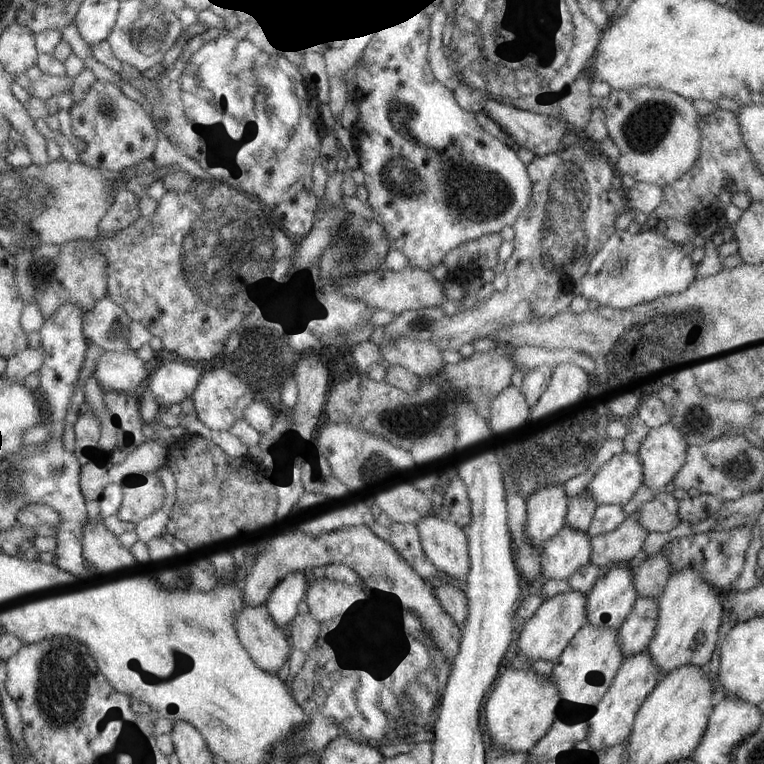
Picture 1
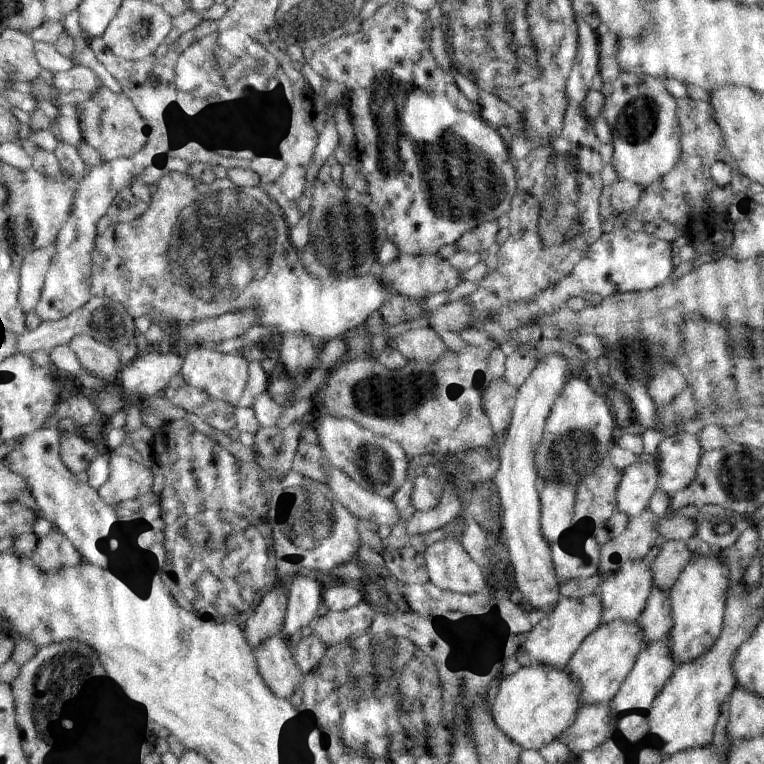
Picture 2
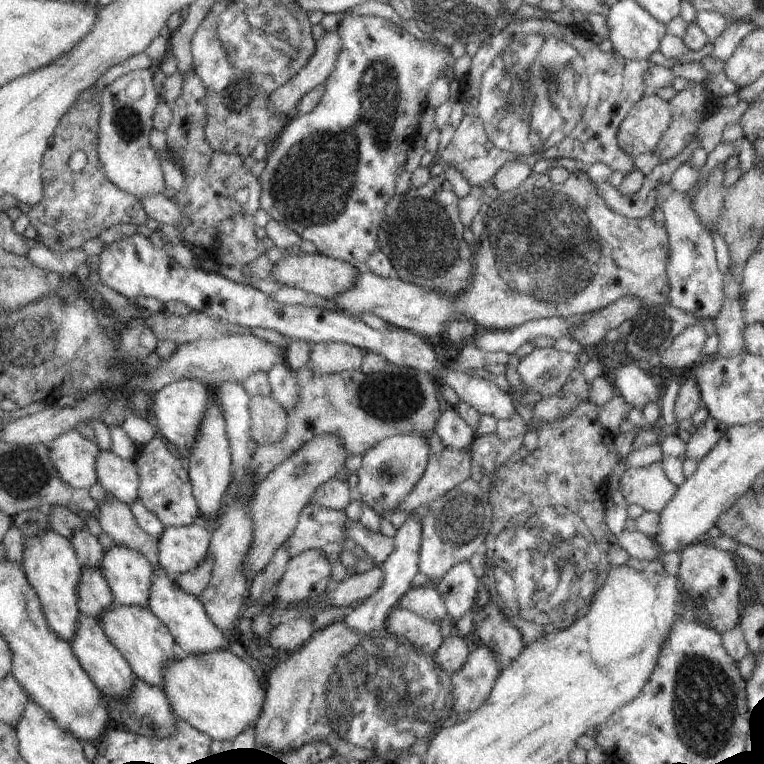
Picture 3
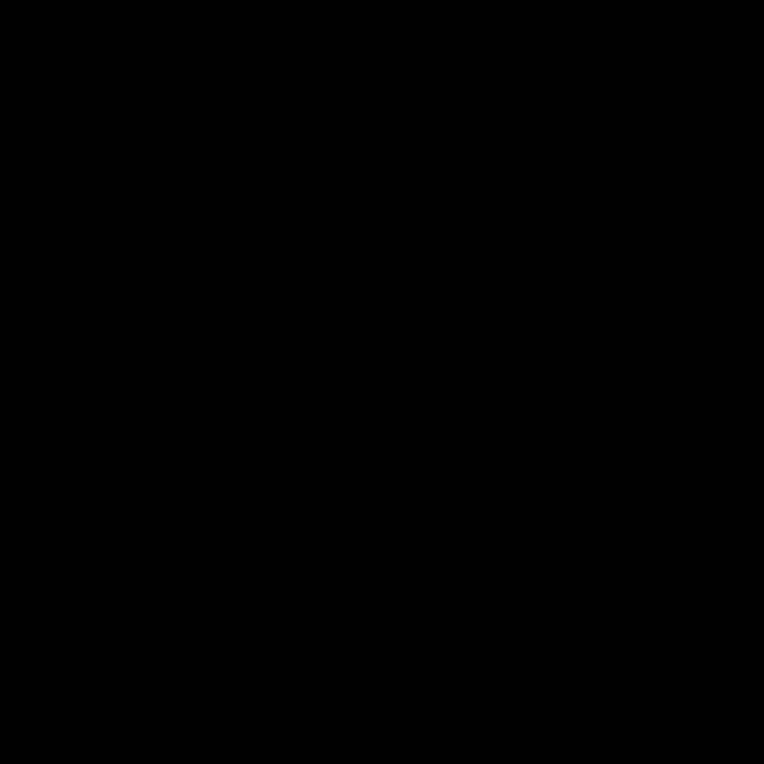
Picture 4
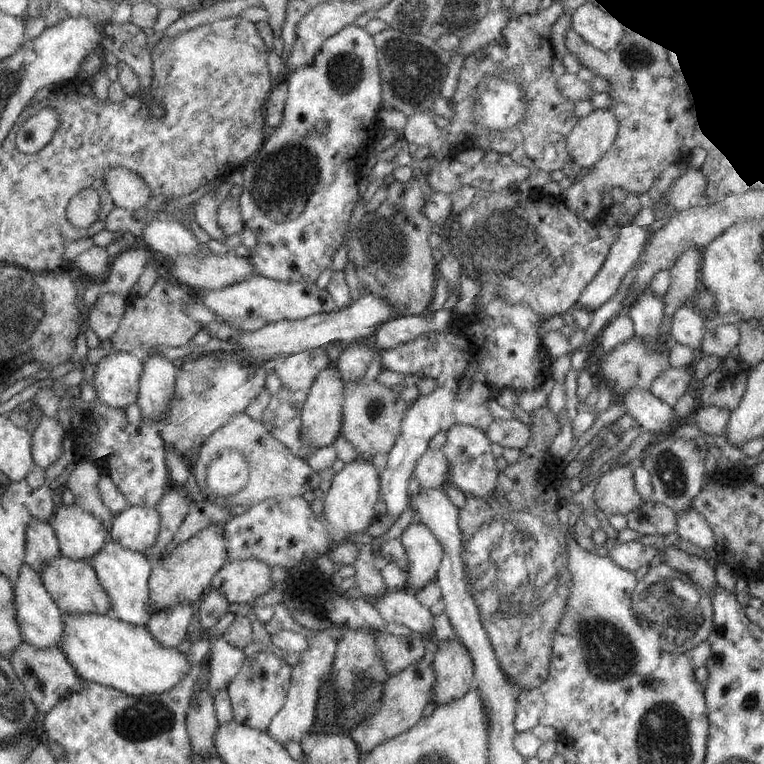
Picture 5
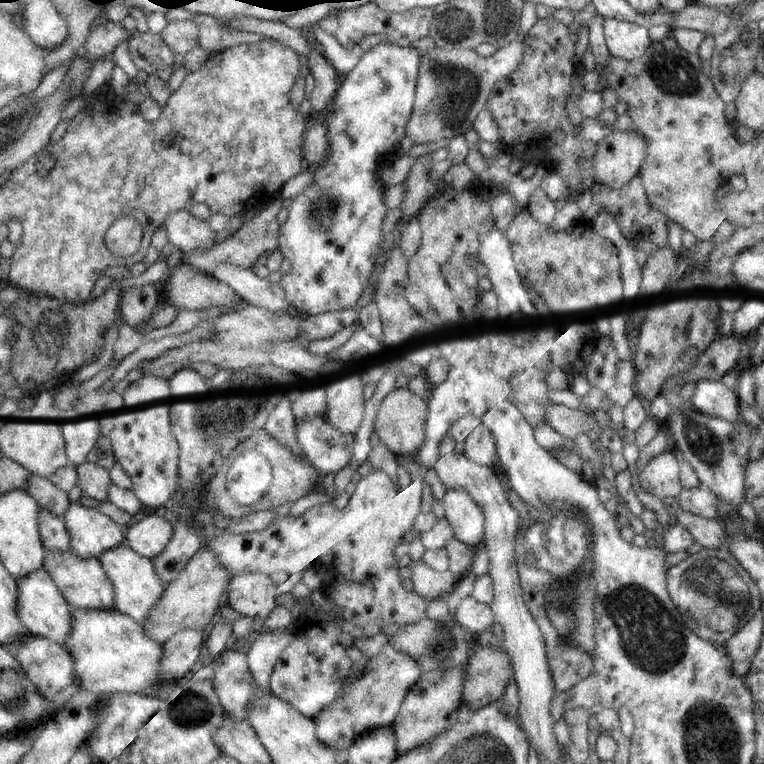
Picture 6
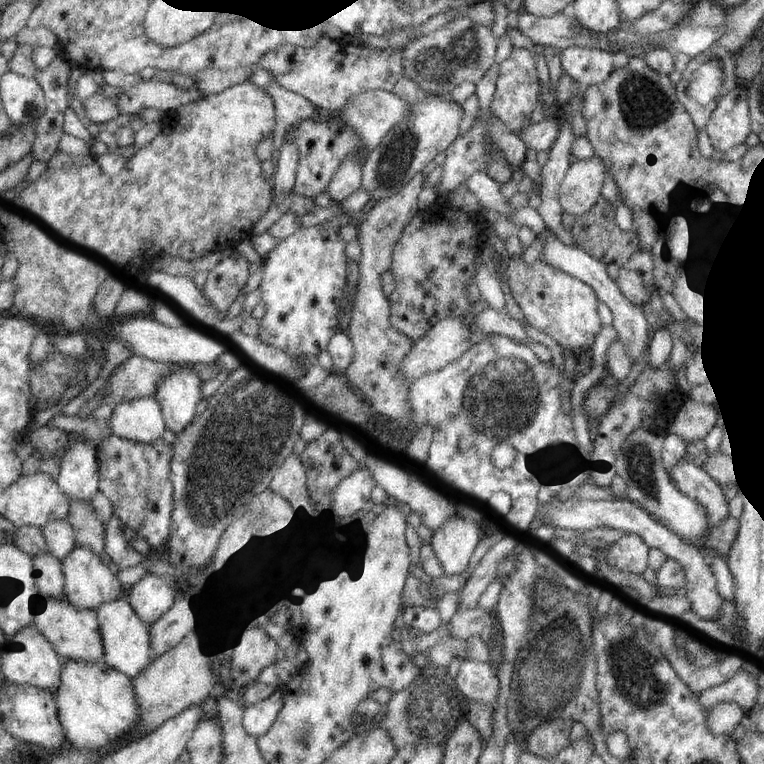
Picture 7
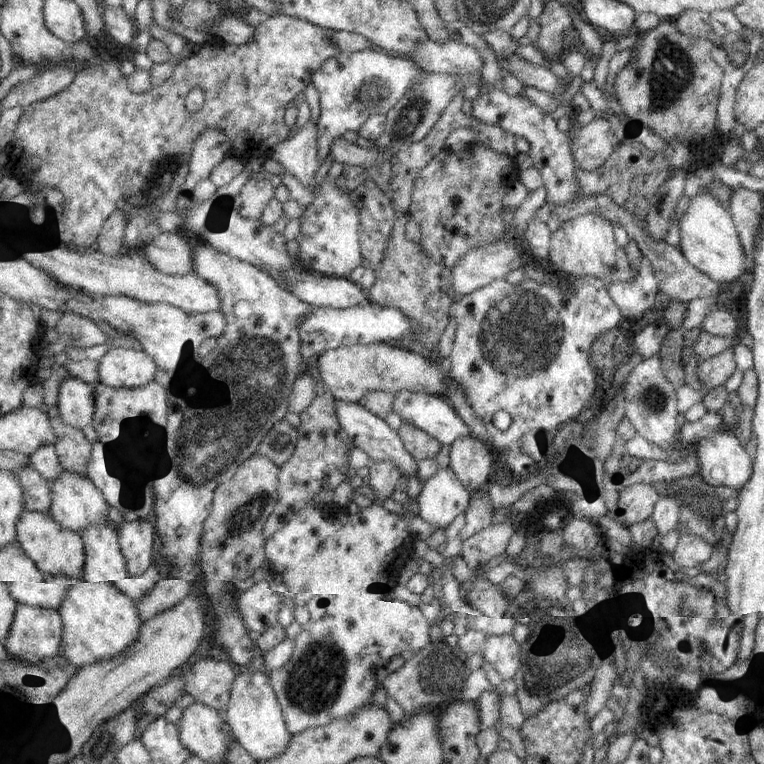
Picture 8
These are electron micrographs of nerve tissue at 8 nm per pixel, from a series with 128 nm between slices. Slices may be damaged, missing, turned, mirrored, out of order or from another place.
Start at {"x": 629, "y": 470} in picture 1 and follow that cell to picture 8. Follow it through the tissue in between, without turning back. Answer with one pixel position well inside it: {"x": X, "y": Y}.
{"x": 77, "y": 398}

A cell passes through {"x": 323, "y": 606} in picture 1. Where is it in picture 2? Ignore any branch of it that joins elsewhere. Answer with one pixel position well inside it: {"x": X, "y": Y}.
{"x": 333, "y": 628}

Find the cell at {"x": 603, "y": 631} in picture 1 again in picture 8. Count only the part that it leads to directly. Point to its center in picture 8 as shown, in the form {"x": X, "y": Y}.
{"x": 58, "y": 551}

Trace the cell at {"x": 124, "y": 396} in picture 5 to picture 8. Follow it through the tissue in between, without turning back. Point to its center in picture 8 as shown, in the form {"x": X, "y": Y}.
{"x": 121, "y": 368}

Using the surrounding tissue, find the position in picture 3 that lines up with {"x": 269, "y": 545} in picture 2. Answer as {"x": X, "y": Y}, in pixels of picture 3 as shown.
{"x": 494, "y": 545}

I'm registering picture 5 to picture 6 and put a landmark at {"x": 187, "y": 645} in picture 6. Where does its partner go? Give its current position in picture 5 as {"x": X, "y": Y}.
{"x": 165, "y": 636}

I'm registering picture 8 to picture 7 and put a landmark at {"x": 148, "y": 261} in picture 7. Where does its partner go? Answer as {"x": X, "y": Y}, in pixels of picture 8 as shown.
{"x": 176, "y": 178}

